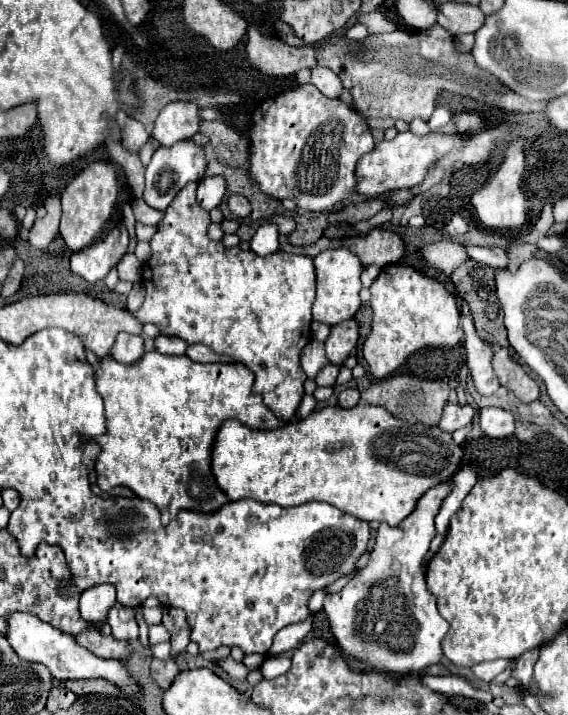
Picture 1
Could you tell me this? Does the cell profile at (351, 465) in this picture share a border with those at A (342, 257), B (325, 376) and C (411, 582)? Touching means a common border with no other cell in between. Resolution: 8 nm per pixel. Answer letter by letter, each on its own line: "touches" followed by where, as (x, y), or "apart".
A: apart
B: apart
C: touches (415, 505)

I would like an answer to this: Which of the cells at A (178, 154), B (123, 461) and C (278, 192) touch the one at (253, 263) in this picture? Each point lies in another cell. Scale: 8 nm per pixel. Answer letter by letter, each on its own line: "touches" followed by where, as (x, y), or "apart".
A: touches (178, 192)
B: touches (260, 393)
C: apart

